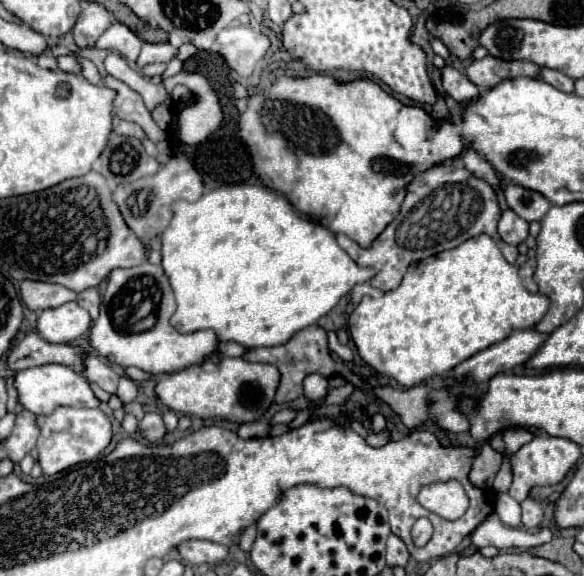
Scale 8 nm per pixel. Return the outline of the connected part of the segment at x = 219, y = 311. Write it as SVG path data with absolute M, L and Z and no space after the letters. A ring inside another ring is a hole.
M232 184L232 186L220 186L218 190L212 190L208 194L204 194L202 198L194 200L194 202L188 202L188 194L186 194L186 200L178 200L172 204L172 210L174 210L174 218L170 222L170 226L164 230L162 234L162 268L166 272L166 276L170 278L170 284L172 284L172 290L174 290L174 296L176 296L176 312L174 316L170 318L170 324L182 332L182 334L192 334L192 332L198 332L198 330L204 330L204 328L212 328L216 330L218 338L222 342L238 342L242 346L248 346L248 348L260 348L260 346L276 346L276 344L282 344L282 342L288 342L288 338L306 328L306 326L312 326L316 324L322 316L326 316L338 302L342 296L350 294L350 290L356 286L356 284L362 284L362 282L368 282L374 278L376 270L374 268L362 268L358 266L336 242L336 236L334 232L330 232L328 228L324 228L322 224L314 222L314 220L308 220L308 218L302 218L298 214L294 214L290 202L286 198L282 198L280 192L274 192L274 190L268 190L264 188L262 184Z

